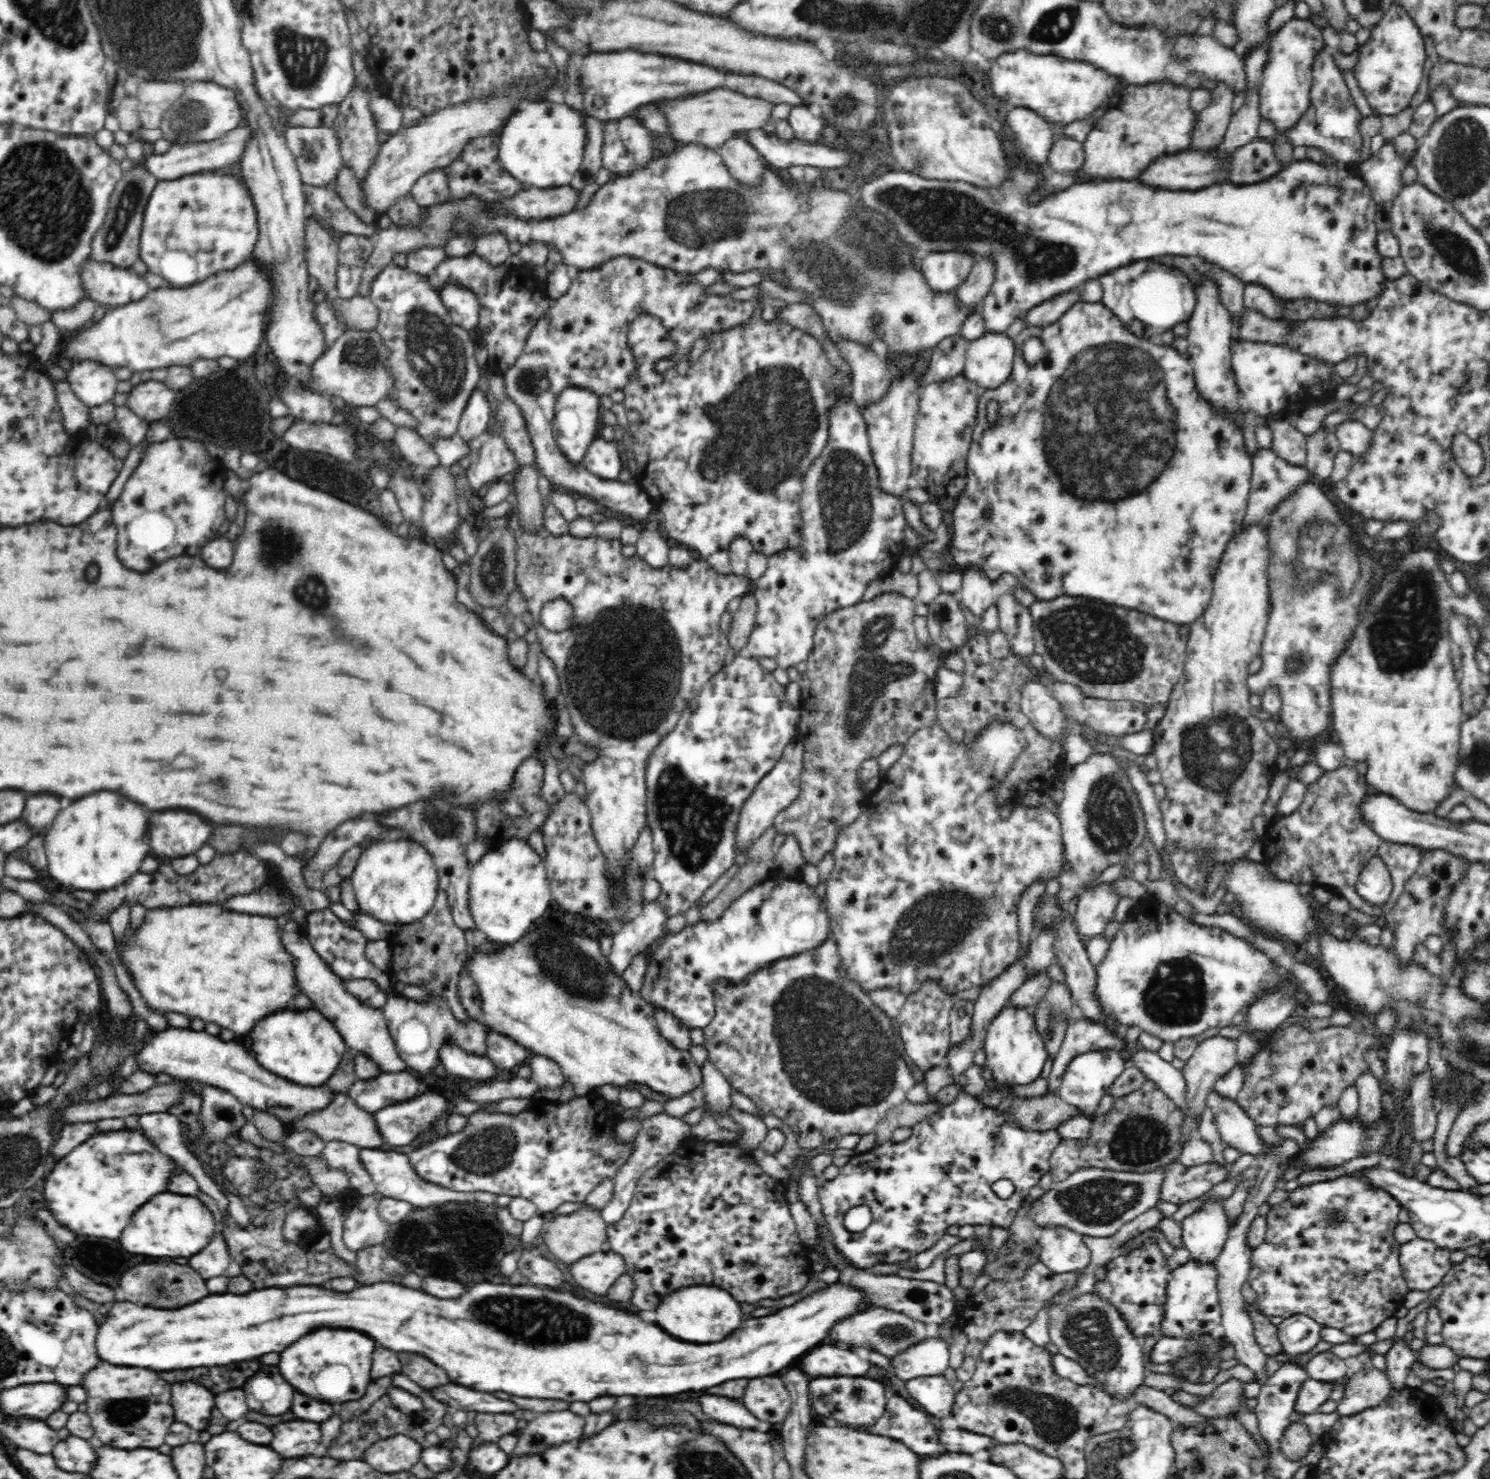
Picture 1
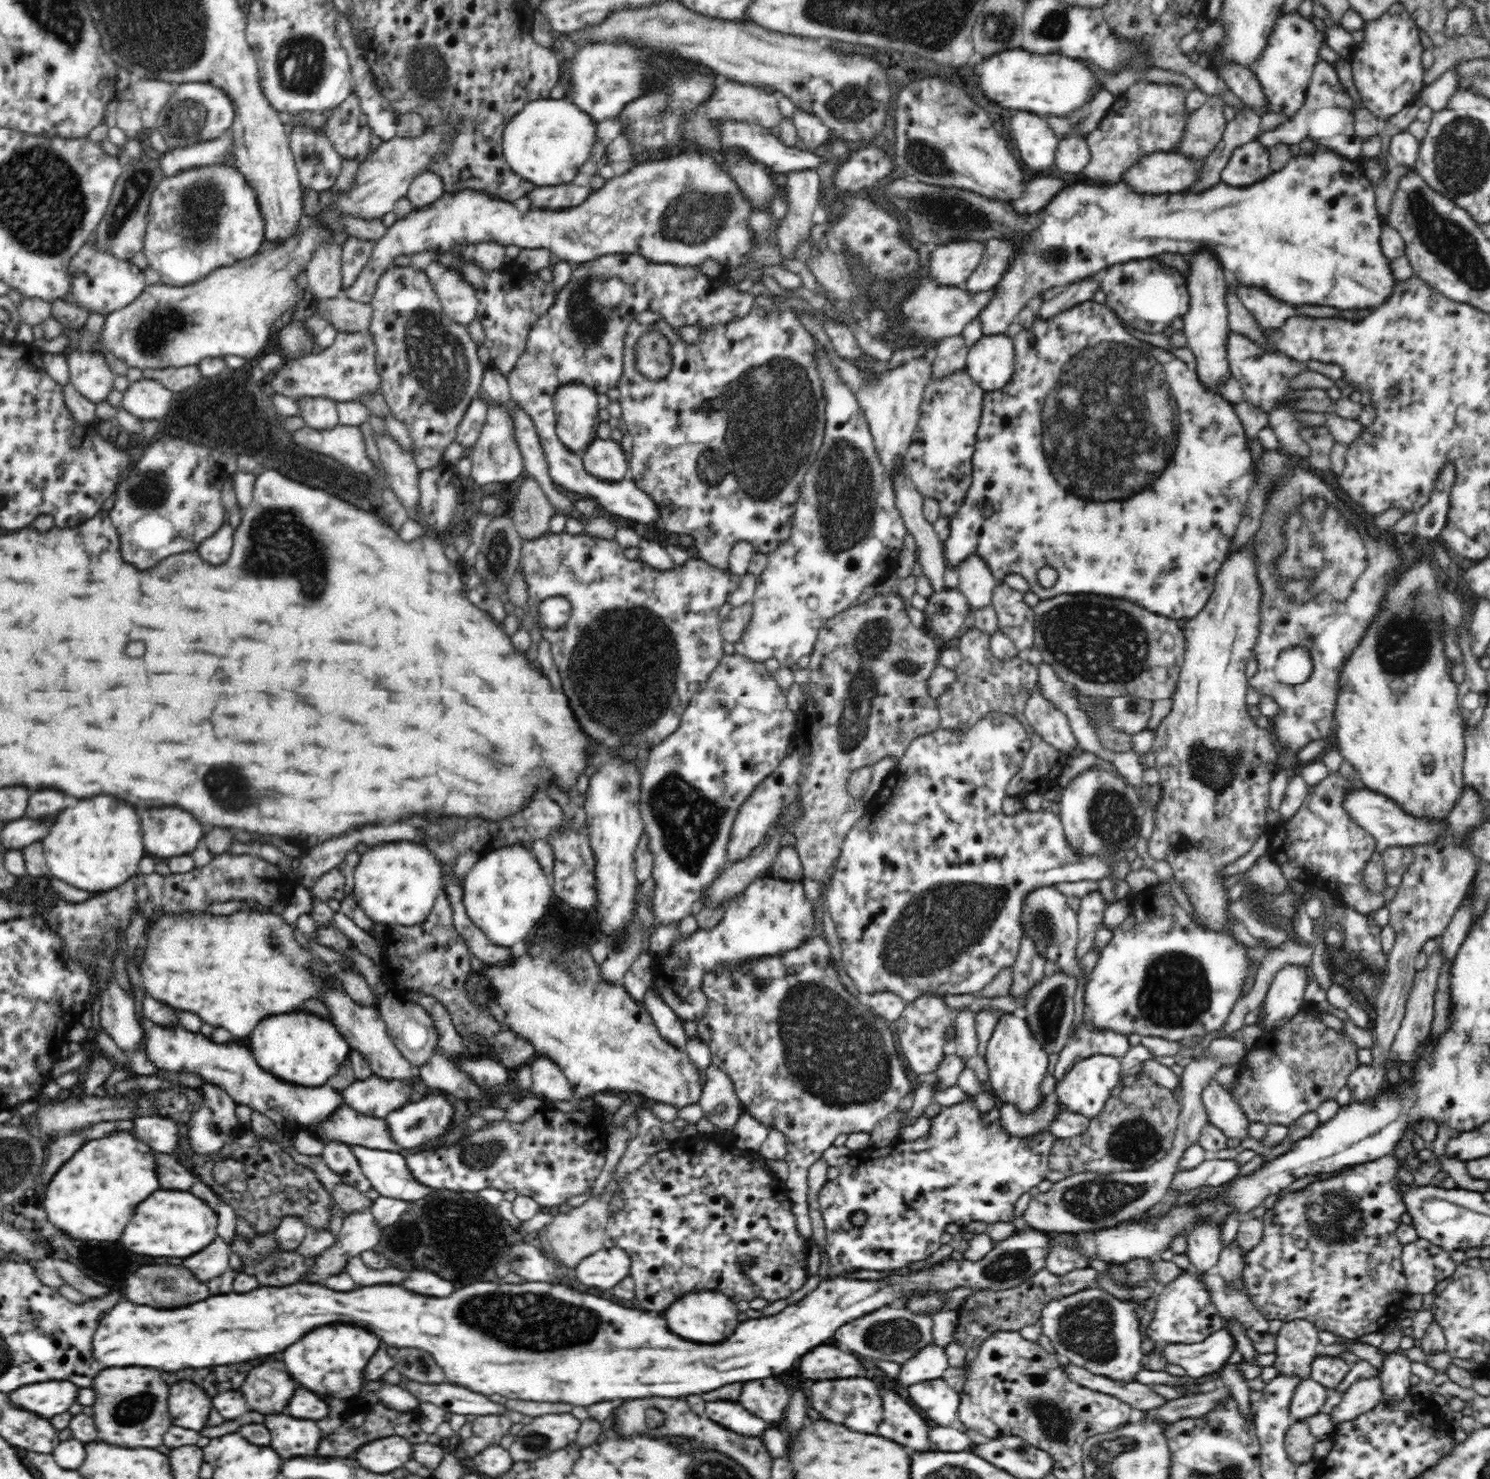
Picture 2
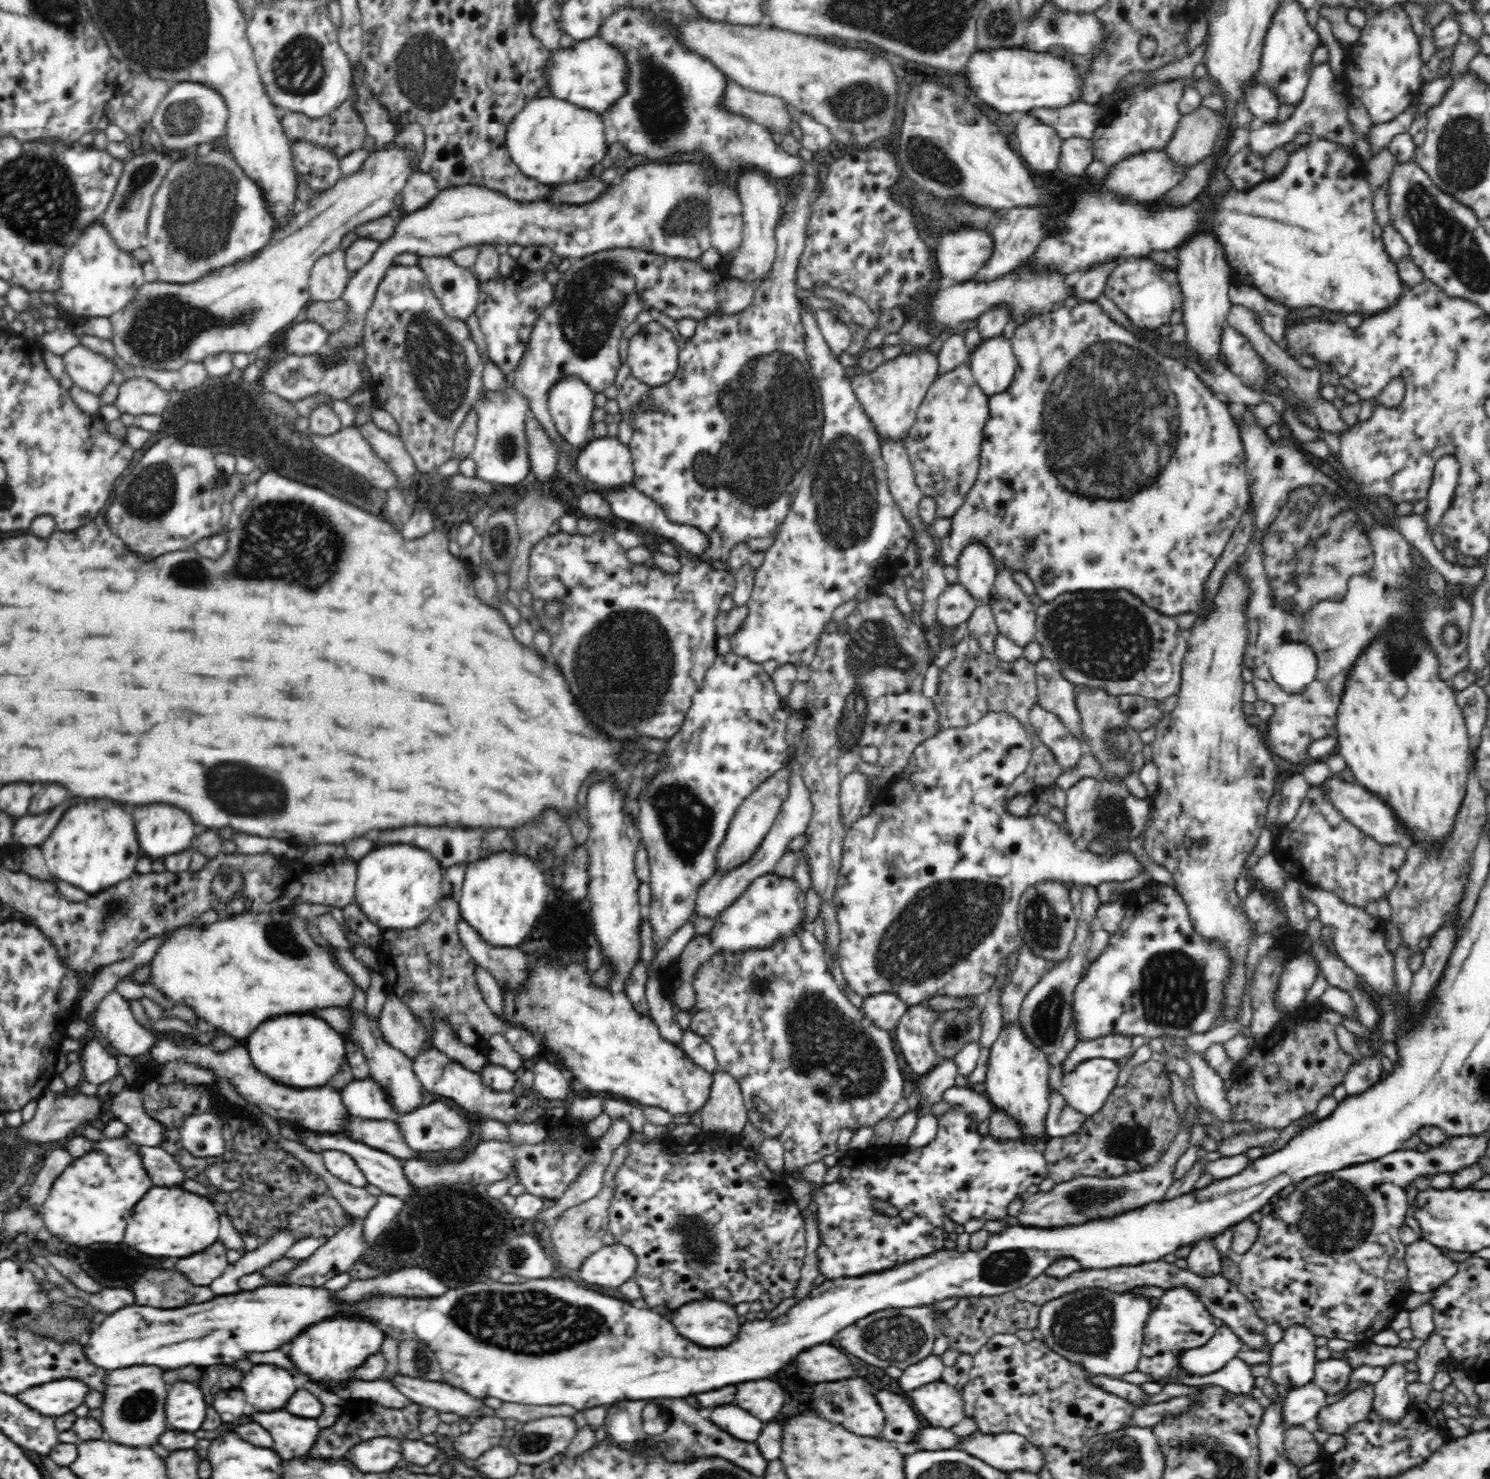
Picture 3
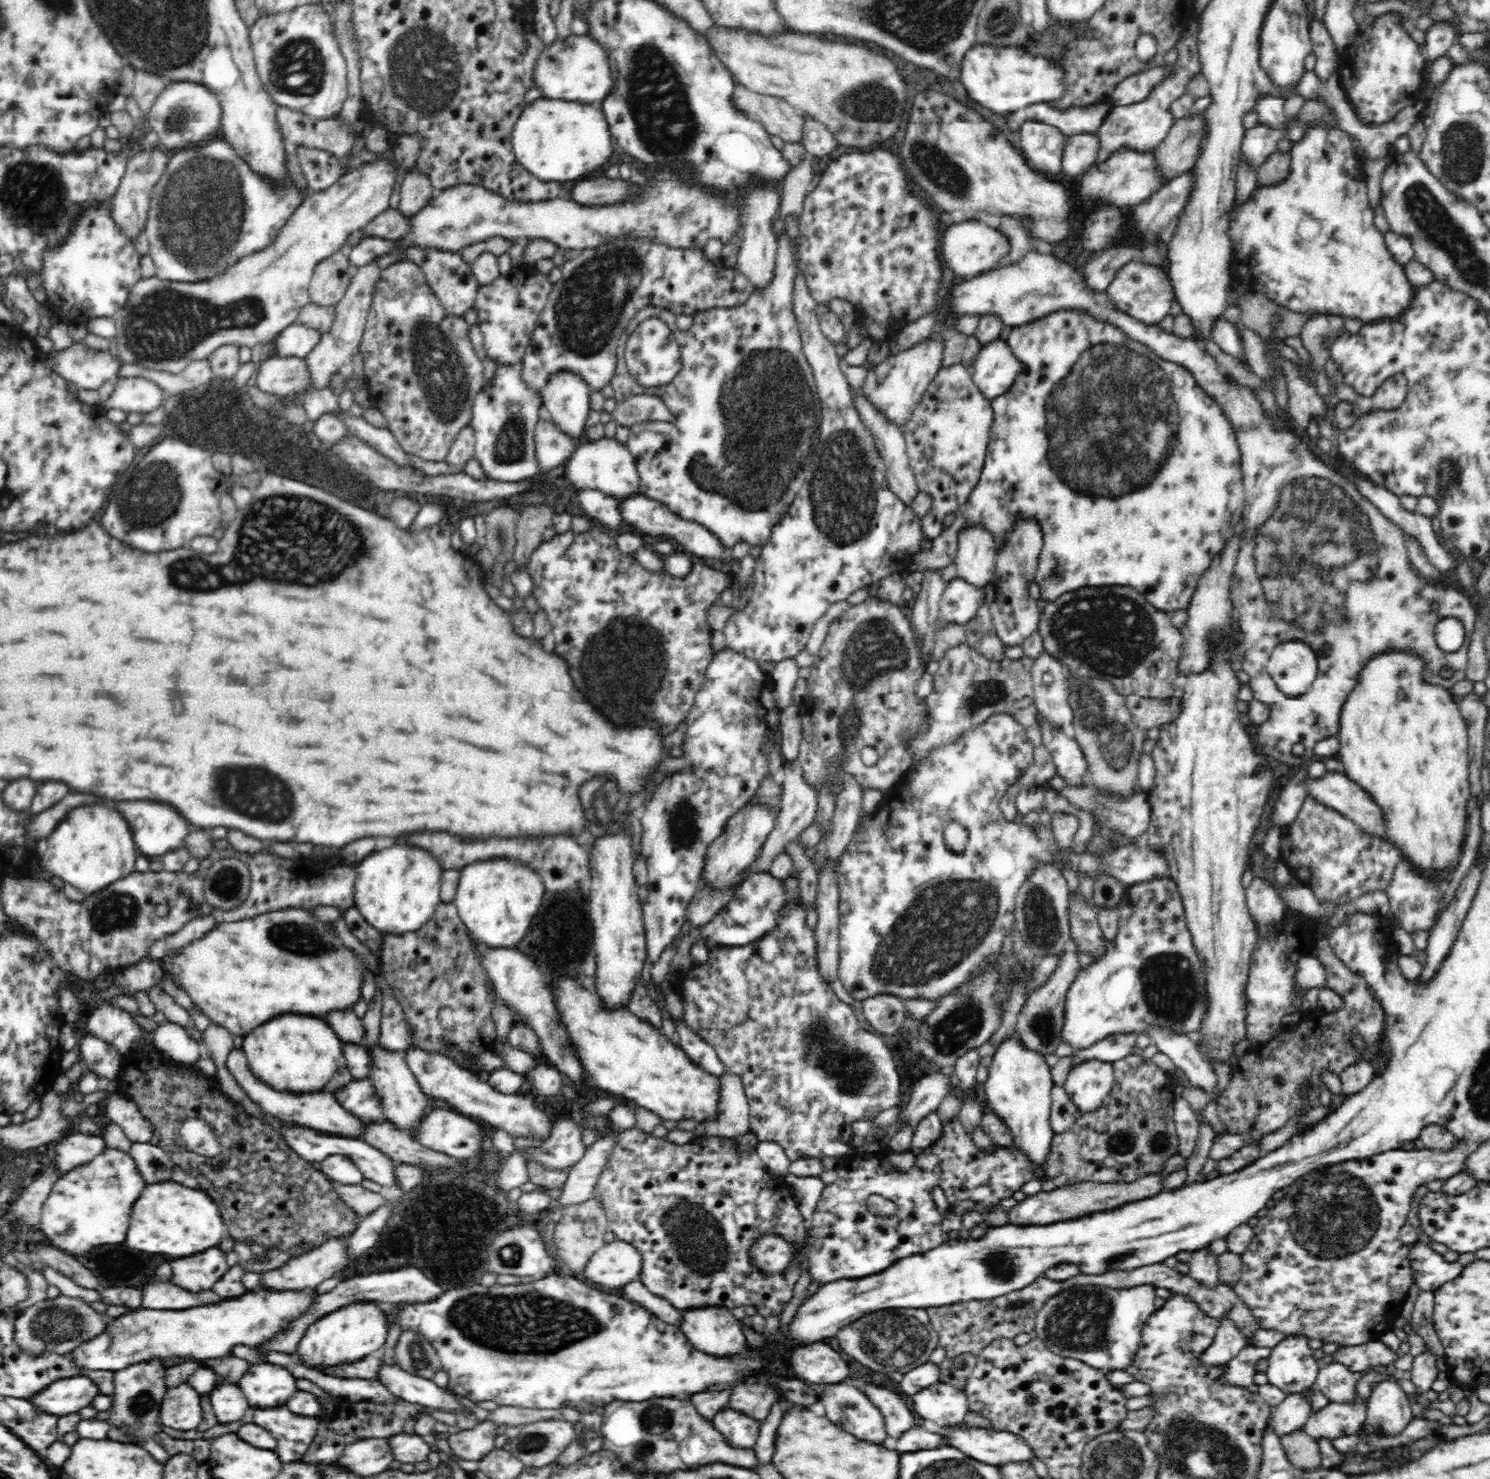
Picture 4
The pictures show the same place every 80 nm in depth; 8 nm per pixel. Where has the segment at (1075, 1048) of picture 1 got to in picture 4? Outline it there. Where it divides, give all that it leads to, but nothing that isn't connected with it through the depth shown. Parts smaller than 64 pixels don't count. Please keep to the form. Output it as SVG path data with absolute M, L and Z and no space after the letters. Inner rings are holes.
M1116 1034L1103 1038L1089 1047L1074 1050L1072 1062L1074 1065L1087 1060L1116 1062L1137 1051L1135 1047L1137 1036L1138 1034Z

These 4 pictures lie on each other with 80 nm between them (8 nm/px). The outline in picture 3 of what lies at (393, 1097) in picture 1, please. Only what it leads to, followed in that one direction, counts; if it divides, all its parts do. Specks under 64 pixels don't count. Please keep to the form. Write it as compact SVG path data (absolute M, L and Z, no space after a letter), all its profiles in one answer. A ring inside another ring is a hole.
M372 1077L355 1079L340 1090L342 1102L352 1115L364 1119L395 1120L397 1115L392 1095Z

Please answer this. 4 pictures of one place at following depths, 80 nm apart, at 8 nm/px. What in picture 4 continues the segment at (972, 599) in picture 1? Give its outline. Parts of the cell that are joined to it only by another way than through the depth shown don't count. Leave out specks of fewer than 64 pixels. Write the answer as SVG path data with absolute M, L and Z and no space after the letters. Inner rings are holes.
M966 529L958 542L955 558L959 578L978 590L993 583L998 562L998 548L982 529Z

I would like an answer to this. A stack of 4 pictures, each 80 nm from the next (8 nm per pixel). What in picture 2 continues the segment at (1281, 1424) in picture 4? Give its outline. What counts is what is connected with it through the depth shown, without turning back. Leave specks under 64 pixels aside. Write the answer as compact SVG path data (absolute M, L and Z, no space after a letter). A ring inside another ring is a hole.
M1310 1378L1300 1383L1291 1401L1292 1420L1304 1420L1308 1416L1320 1413L1328 1398L1328 1389Z

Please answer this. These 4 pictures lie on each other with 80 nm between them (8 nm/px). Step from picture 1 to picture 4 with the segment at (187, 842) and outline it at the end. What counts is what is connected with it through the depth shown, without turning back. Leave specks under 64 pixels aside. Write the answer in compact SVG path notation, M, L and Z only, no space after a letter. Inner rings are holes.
M120 802L118 810L122 810L122 814L126 814L128 818L139 852L161 858L167 853L185 847L186 838L190 834L190 822L174 806L154 802Z

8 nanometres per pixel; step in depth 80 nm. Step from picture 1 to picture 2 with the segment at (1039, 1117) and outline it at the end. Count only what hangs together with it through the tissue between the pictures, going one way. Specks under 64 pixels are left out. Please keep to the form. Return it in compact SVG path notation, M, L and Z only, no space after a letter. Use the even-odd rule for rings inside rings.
M1053 1093L1043 1097L1027 1111L1022 1111L1016 1103L1005 1102L1000 1108L1000 1122L1011 1134L1032 1135L1049 1131L1050 1124L1064 1114L1063 1105Z

